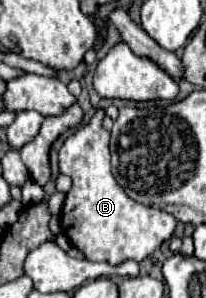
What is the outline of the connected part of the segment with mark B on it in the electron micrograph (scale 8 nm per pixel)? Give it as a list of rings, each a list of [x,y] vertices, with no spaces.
[[[99,108],[89,124],[67,136],[59,148],[59,172],[71,176],[73,180],[73,186],[63,202],[61,228],[69,242],[91,262],[119,264],[129,258],[141,262],[151,256],[163,240],[173,236],[177,220],[163,210],[135,202],[117,184],[111,172],[109,130],[103,128],[103,118],[105,110]]]

